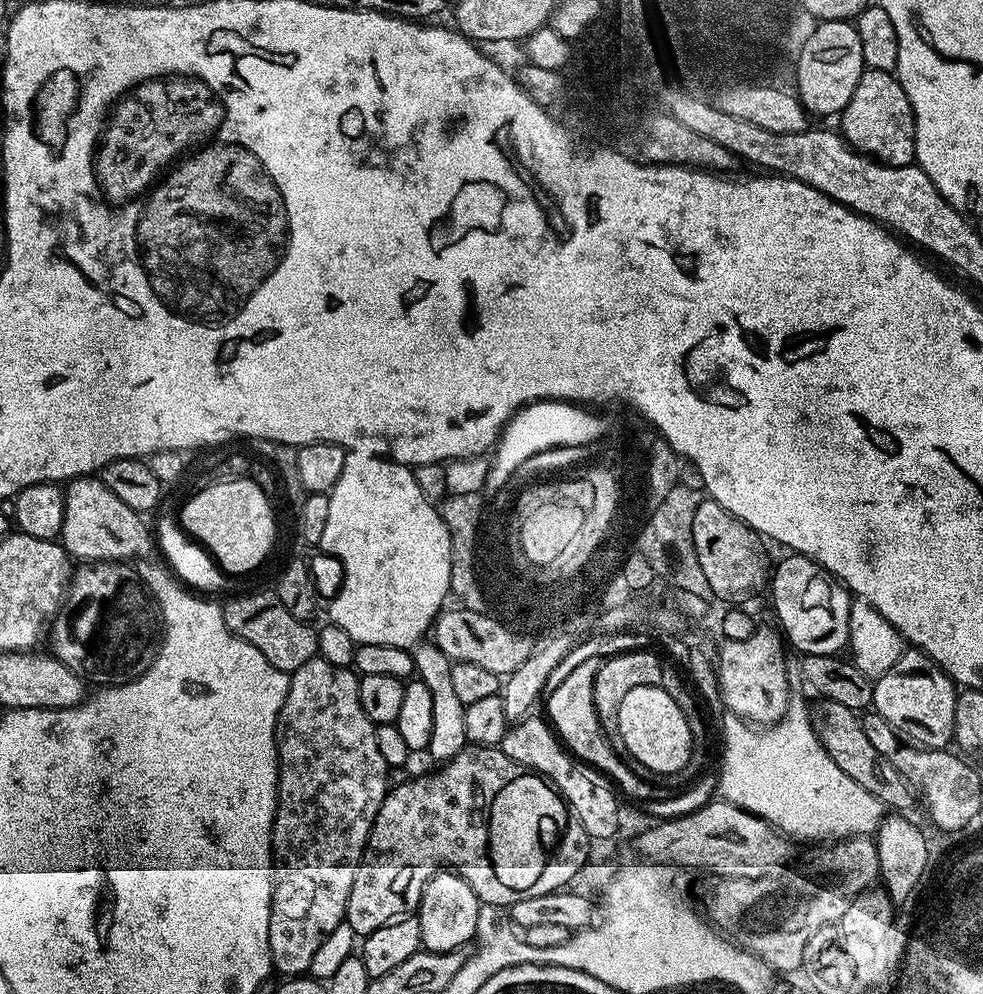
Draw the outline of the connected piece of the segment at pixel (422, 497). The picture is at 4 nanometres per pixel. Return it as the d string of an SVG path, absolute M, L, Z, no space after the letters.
M359 450L348 452L342 478L338 478L328 501L330 518L326 522L326 530L322 530L319 547L325 548L334 559L340 560L344 567L344 585L328 608L332 615L329 617L342 630L346 630L357 645L379 642L386 646L411 650L412 657L416 660L416 672L430 690L434 706L434 726L426 749L427 755L432 755L436 762L450 761L468 744L464 717L466 705L458 702L450 683L453 661L444 656L435 643L428 642L414 647L427 632L429 635L430 629L436 623L436 617L445 607L444 599L452 588L454 557L450 530L446 530L446 522L440 516L439 507L428 500L426 494L422 494L415 471L409 465L370 456Z

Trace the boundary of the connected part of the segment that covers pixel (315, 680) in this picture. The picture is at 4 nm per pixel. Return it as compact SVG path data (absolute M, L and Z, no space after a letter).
M323 658L306 662L306 666L298 666L298 670L291 673L288 682L288 693L280 711L280 718L276 722L278 737L278 763L280 765L280 782L278 785L278 799L276 802L276 817L272 823L272 909L270 910L270 924L268 925L268 955L273 969L281 972L281 977L295 978L303 976L311 969L314 954L318 954L318 946L327 938L338 925L345 923L344 911L350 898L350 890L354 886L356 871L360 869L360 862L364 858L364 851L368 848L368 839L374 818L382 806L385 796L390 789L387 784L389 766L386 758L382 758L378 750L376 725L362 710L360 701L360 676L351 667L335 665Z

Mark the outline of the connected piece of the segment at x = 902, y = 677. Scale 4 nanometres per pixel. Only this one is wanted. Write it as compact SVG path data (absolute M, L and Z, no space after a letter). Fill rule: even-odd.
M904 650L894 666L874 680L871 707L905 741L922 748L944 750L954 740L957 695L957 685L925 652Z

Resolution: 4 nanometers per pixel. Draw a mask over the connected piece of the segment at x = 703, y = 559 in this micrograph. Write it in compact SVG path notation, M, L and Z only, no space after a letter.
M711 498L701 499L694 512L694 550L698 550L698 562L717 601L729 600L729 605L740 606L755 592L765 591L770 580L767 546L765 537L730 514L726 506Z

